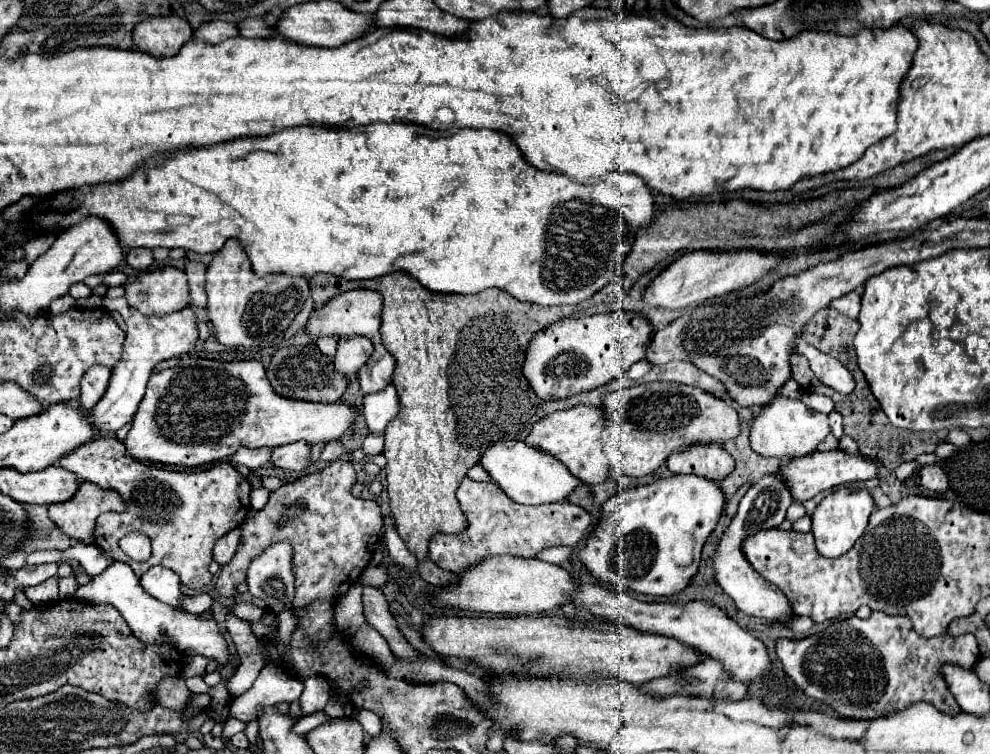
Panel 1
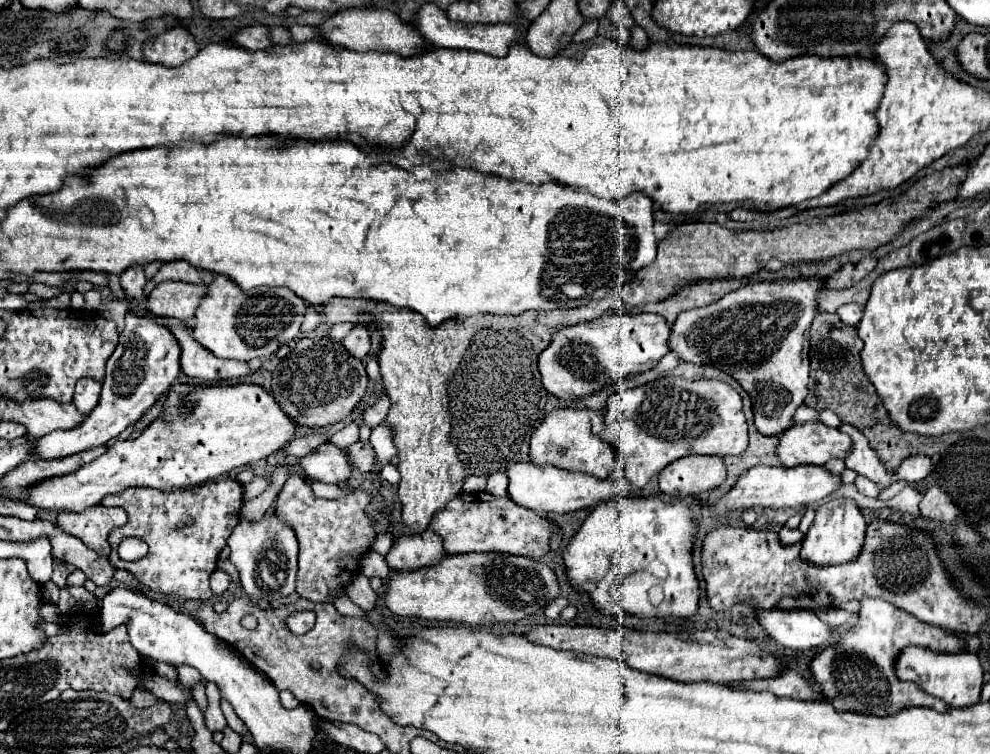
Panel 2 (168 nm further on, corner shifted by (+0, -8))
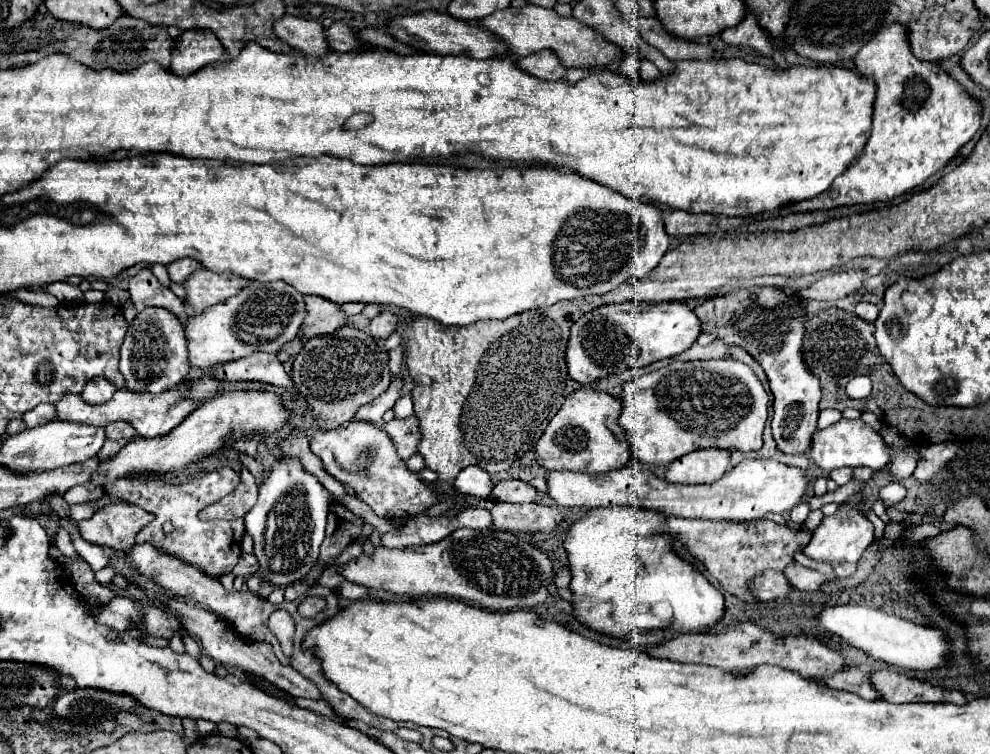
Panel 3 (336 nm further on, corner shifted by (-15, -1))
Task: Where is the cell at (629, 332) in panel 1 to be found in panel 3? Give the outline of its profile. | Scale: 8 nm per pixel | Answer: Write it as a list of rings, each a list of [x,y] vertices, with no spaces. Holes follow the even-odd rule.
[[[682,302],[606,304],[572,324],[566,348],[566,368],[572,380],[590,384],[626,368],[642,368],[656,360],[678,356],[696,342],[700,332],[700,320]]]

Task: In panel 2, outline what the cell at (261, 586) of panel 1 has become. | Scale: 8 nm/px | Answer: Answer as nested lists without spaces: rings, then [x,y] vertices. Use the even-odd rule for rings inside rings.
[[[275,511],[263,515],[257,521],[241,519],[239,525],[233,529],[227,545],[231,549],[231,563],[239,569],[241,587],[249,597],[271,601],[271,599],[287,597],[295,591],[299,543],[297,543],[297,537],[295,537],[293,529],[289,529],[289,525],[285,525],[285,521],[281,521],[281,517]],[[271,571],[285,571],[287,579],[281,585],[273,587],[271,581],[263,579],[263,575],[273,575]]]

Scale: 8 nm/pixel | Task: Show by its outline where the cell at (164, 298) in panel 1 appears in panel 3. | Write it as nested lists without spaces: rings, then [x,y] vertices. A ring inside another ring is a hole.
[[[200,268],[182,286],[186,290],[186,302],[196,312],[202,312],[208,306],[214,306],[234,296],[238,290],[248,286],[248,280],[236,274],[216,274],[212,270]]]

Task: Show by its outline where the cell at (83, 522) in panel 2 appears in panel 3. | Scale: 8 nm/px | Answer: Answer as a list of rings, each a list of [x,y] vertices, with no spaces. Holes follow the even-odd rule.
[[[112,502],[104,508],[96,510],[92,518],[80,520],[78,528],[84,540],[110,546],[118,550],[126,550],[134,544],[134,538],[140,528],[144,528],[152,520],[152,514],[142,510],[140,506],[126,502]]]

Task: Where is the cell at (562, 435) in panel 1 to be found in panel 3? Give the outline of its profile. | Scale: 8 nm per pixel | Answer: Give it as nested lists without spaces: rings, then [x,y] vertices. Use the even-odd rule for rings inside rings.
[[[576,390],[568,396],[550,420],[548,428],[536,444],[536,460],[546,470],[580,470],[580,472],[608,472],[624,468],[630,460],[630,446],[624,430],[618,426],[622,402],[610,394],[596,390]],[[612,430],[622,430],[622,440]]]

